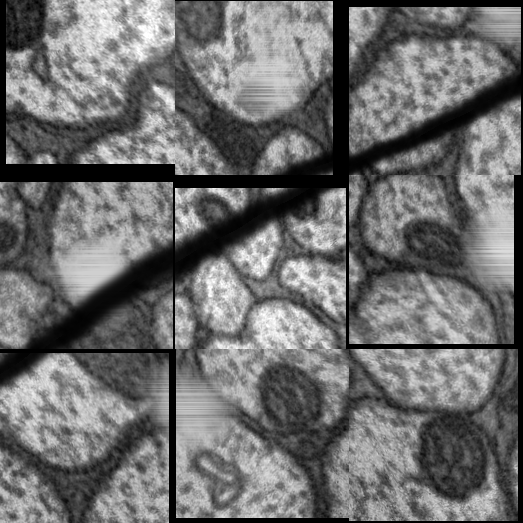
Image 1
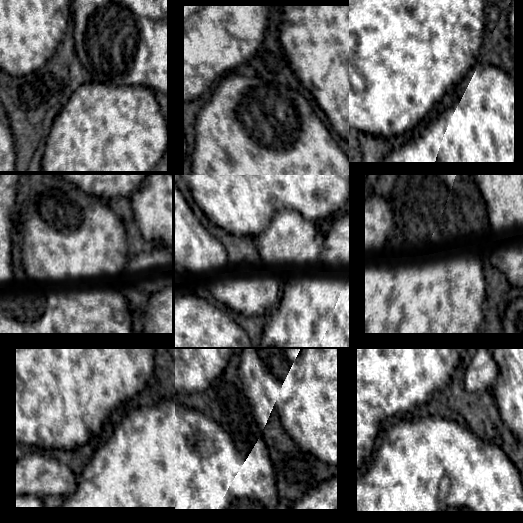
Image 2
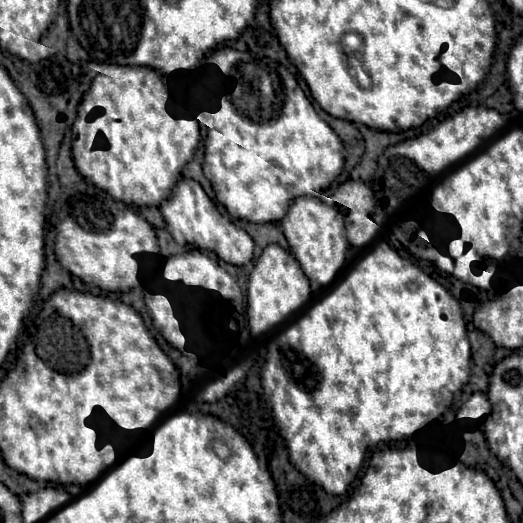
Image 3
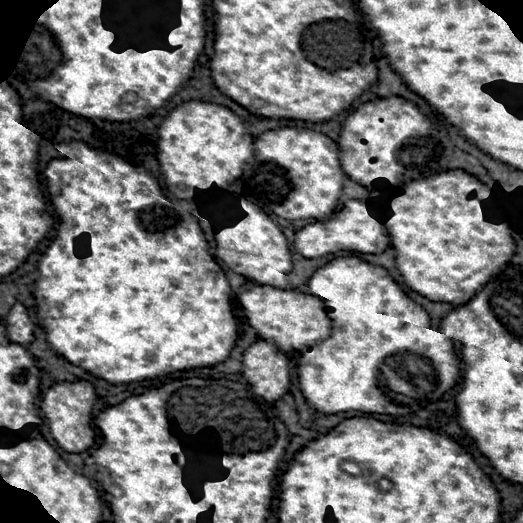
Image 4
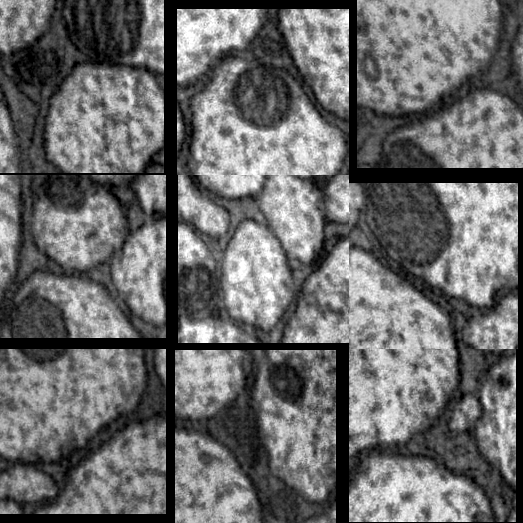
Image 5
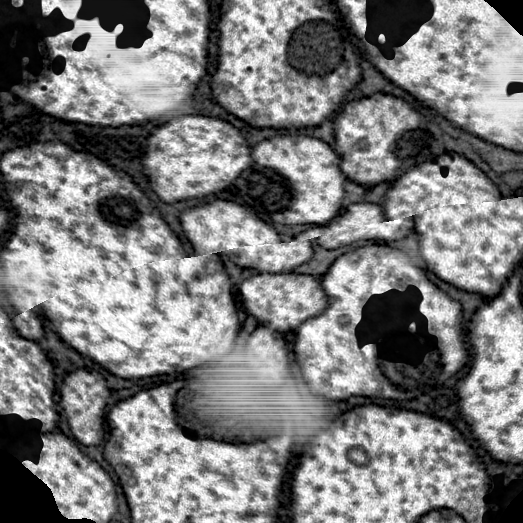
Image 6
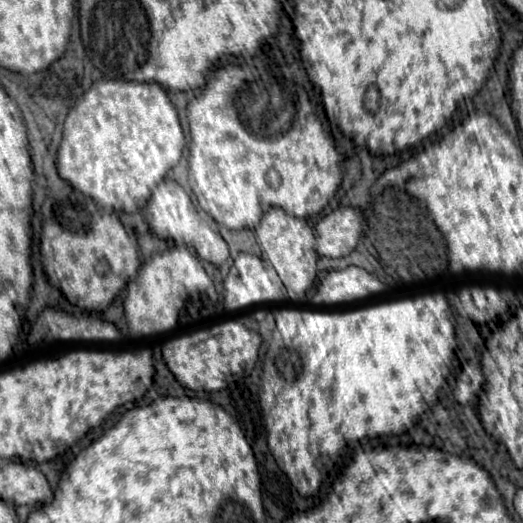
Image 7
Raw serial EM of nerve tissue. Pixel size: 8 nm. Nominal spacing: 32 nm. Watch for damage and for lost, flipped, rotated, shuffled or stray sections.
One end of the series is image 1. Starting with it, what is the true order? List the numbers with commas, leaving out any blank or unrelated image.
1, 2, 3, 4, 5, 6, 7

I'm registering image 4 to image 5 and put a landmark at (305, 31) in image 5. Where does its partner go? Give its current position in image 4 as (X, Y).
(428, 453)

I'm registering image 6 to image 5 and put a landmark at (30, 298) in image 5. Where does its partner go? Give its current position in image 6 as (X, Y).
(342, 58)

